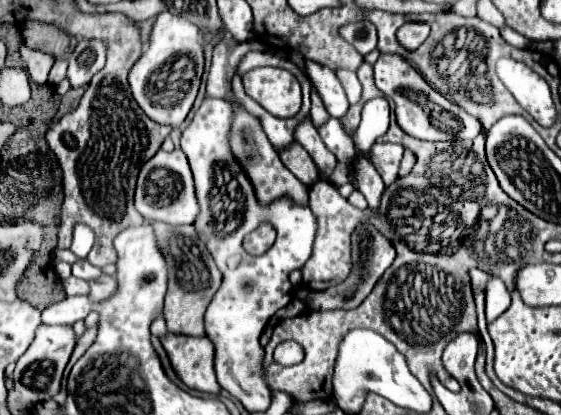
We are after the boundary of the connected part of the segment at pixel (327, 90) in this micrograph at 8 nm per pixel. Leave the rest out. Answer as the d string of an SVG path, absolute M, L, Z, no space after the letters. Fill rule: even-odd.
M304 60L304 70L306 70L308 80L316 88L318 96L322 98L326 110L330 112L330 116L342 118L348 110L348 100L346 100L346 94L340 86L336 74L330 68L326 68L324 64L318 64L312 60Z

